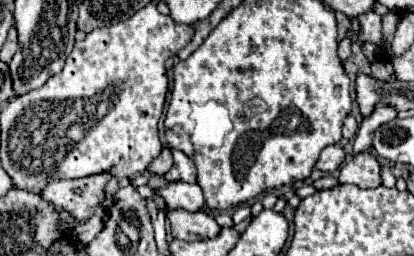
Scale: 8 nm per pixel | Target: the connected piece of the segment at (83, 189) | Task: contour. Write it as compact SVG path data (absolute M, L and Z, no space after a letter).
M101 172L77 180L51 180L43 190L43 200L57 210L65 210L77 222L85 222L99 208L111 178L109 172Z

